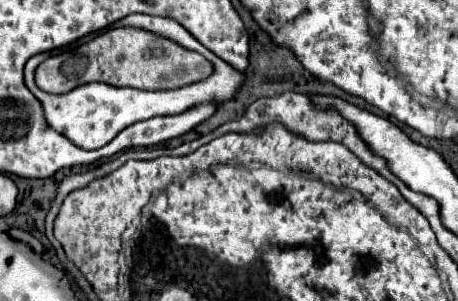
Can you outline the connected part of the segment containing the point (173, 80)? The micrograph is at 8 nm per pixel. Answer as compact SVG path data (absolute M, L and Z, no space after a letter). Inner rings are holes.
M124 26L112 28L78 48L50 56L36 68L36 84L50 94L66 94L86 82L106 82L110 86L132 86L138 90L166 90L180 88L210 76L212 64L192 50L182 48L170 38L148 30Z

